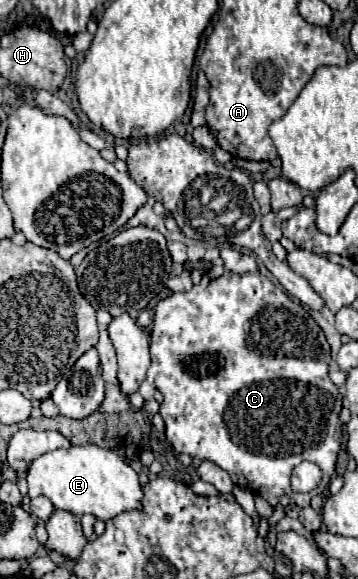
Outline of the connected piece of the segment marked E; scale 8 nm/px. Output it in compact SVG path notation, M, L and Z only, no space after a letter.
M72 445L70 449L54 449L36 457L28 471L28 497L44 495L56 509L70 511L74 515L90 513L102 521L116 517L128 509L140 509L142 489L136 471L114 451L98 445Z

